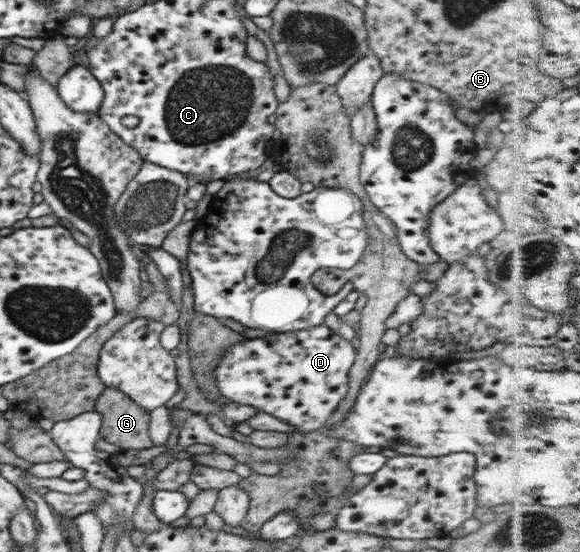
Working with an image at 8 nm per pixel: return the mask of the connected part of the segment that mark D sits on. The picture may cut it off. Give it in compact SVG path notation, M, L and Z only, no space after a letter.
M321 324L317 327L301 329L299 331L277 333L277 335L271 335L271 337L267 337L267 339L248 339L245 342L239 342L231 346L231 348L229 348L229 350L227 350L227 352L221 356L221 359L218 361L217 369L214 369L214 371L211 372L215 374L215 386L218 387L222 395L228 397L234 403L241 405L253 405L253 407L260 409L261 412L268 413L269 415L277 417L277 419L281 419L281 421L294 425L297 429L297 432L310 432L325 425L326 421L330 419L332 413L336 410L336 407L339 405L339 403L341 403L342 399L349 391L348 373L356 358L356 346L356 341L349 342L343 339L343 337L340 335L335 334L335 332L333 332L333 330L331 330L329 327Z

